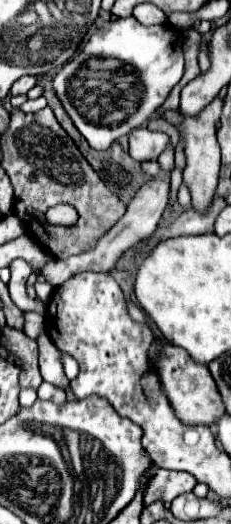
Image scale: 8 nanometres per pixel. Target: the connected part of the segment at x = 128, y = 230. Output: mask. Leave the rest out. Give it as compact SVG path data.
M169 144L165 148L165 152L161 152L161 156L157 158L159 166L161 166L161 174L157 174L153 180L145 182L145 186L141 186L137 190L137 194L133 196L133 200L127 206L127 214L121 218L121 222L117 226L113 226L99 242L93 250L77 254L77 256L69 256L67 260L51 260L45 268L43 268L43 276L47 278L47 282L51 286L61 286L61 282L69 280L71 276L79 274L79 272L89 272L89 270L97 270L97 272L111 272L117 264L117 260L123 256L123 252L127 252L135 242L139 242L141 238L147 238L155 232L159 218L167 206L167 198L169 198L169 178L171 178L171 170L173 170L173 154L175 154L175 146Z

